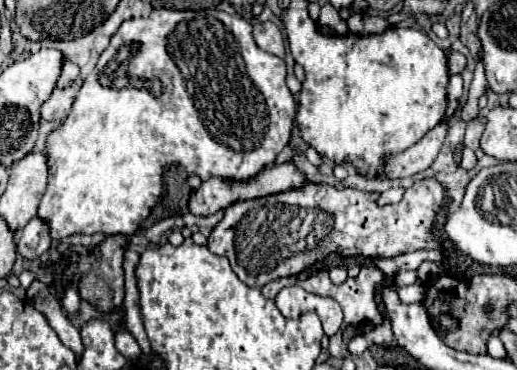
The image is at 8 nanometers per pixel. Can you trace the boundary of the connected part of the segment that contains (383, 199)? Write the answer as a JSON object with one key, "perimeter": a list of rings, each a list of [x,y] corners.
{"perimeter":[[[394,187],[394,189],[388,189],[380,195],[380,203],[398,203],[402,197],[404,197],[404,189]]]}

